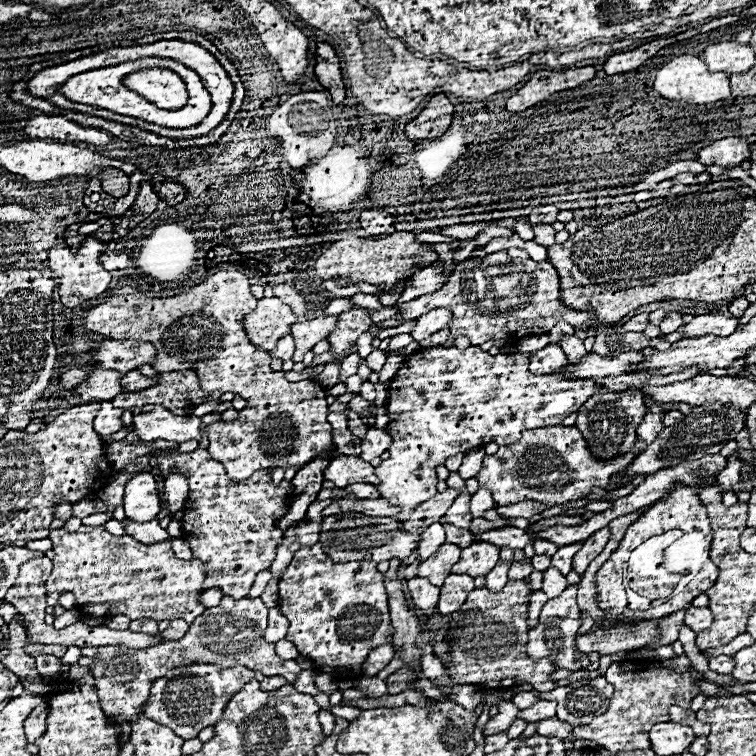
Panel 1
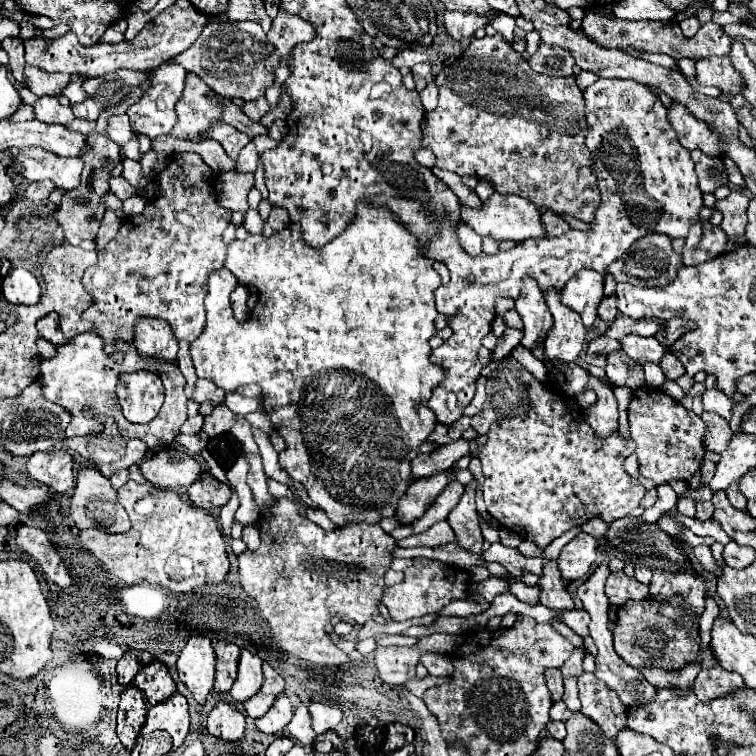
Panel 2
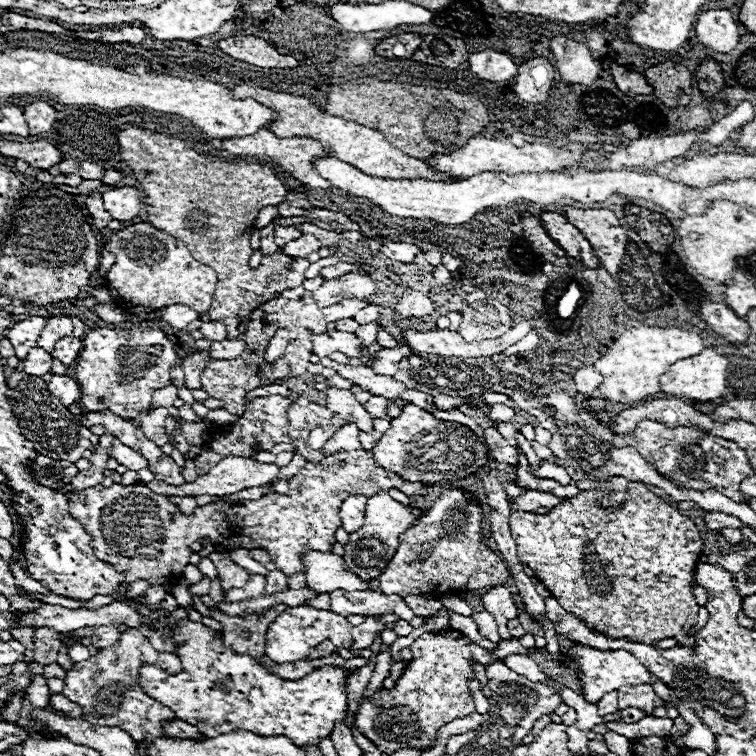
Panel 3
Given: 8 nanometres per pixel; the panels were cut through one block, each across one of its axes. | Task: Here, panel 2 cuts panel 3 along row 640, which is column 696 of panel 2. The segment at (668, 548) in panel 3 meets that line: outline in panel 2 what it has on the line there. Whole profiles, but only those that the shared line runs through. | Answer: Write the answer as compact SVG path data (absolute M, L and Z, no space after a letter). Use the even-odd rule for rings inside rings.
M654 600L624 604L622 608L618 608L618 620L614 626L614 648L616 654L634 668L656 666L662 670L680 670L696 660L698 646L698 630L682 630L664 616L658 616L658 604L654 604ZM706 650L702 670L696 678L696 696L700 698L700 702L710 702L714 698L734 694L740 688L746 688L742 676L720 668L720 664L714 660L714 654Z

